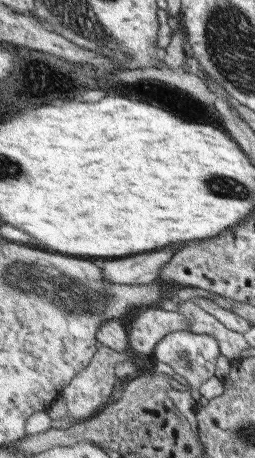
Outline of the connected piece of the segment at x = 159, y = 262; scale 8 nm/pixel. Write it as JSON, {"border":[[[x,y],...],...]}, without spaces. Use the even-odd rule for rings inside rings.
{"border":[[[166,246],[154,252],[130,255],[125,260],[107,260],[104,277],[113,284],[149,284],[159,279],[160,270],[172,260],[177,246]]]}

